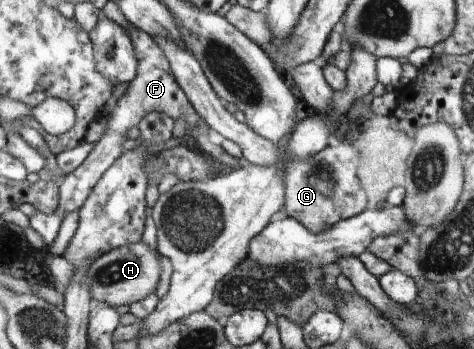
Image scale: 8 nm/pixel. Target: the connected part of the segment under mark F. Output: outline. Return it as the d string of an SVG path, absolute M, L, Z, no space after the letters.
M135 27L135 30L131 30L129 33L135 49L137 50L137 58L139 58L139 72L137 72L136 78L130 83L126 93L117 101L118 105L112 112L111 118L108 117L108 127L106 133L101 140L96 143L95 148L89 157L75 172L65 176L62 184L60 185L60 200L59 200L59 212L62 212L62 216L66 216L73 211L80 211L85 202L89 200L89 196L93 194L93 190L97 188L97 184L101 181L101 178L113 167L113 164L117 161L117 158L123 156L126 152L123 150L123 144L127 142L129 138L129 130L133 127L138 127L139 122L153 110L159 110L159 112L167 112L171 114L173 112L173 118L177 120L187 120L189 126L192 128L192 134L195 134L195 126L202 124L204 119L201 114L195 110L193 104L189 101L187 94L183 92L183 88L179 86L175 76L173 75L170 62L165 56L165 52L161 50L161 46L153 40L147 32Z

